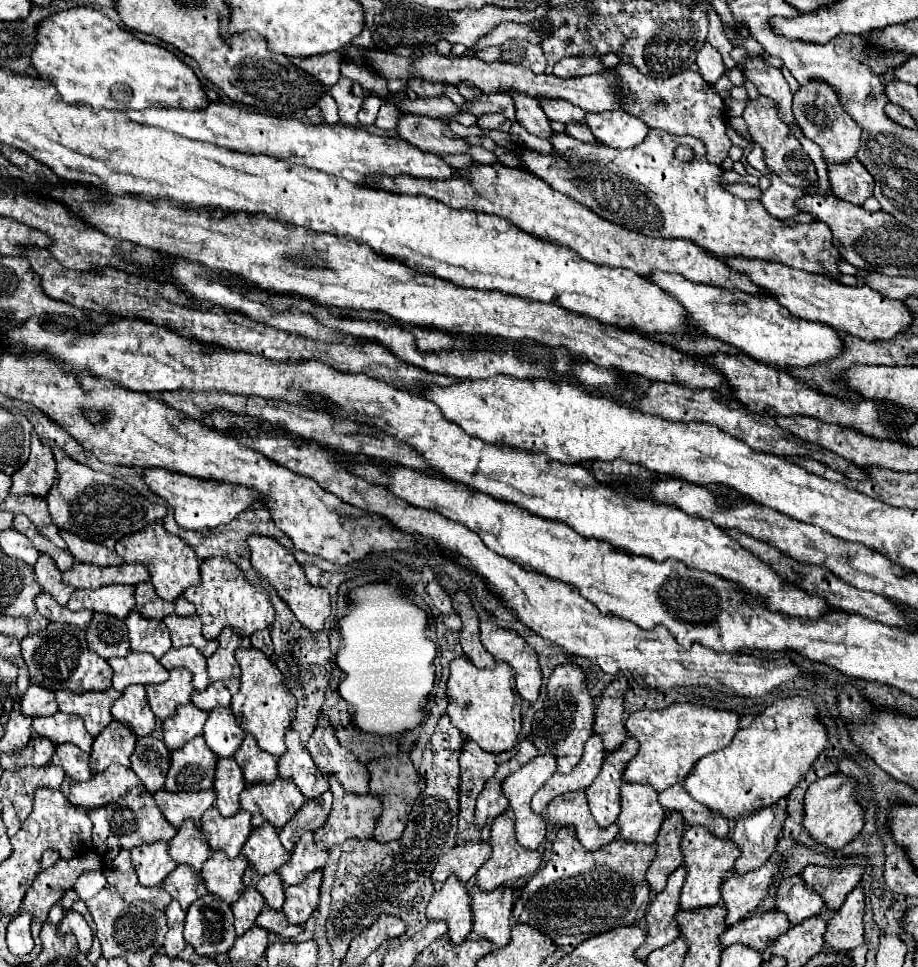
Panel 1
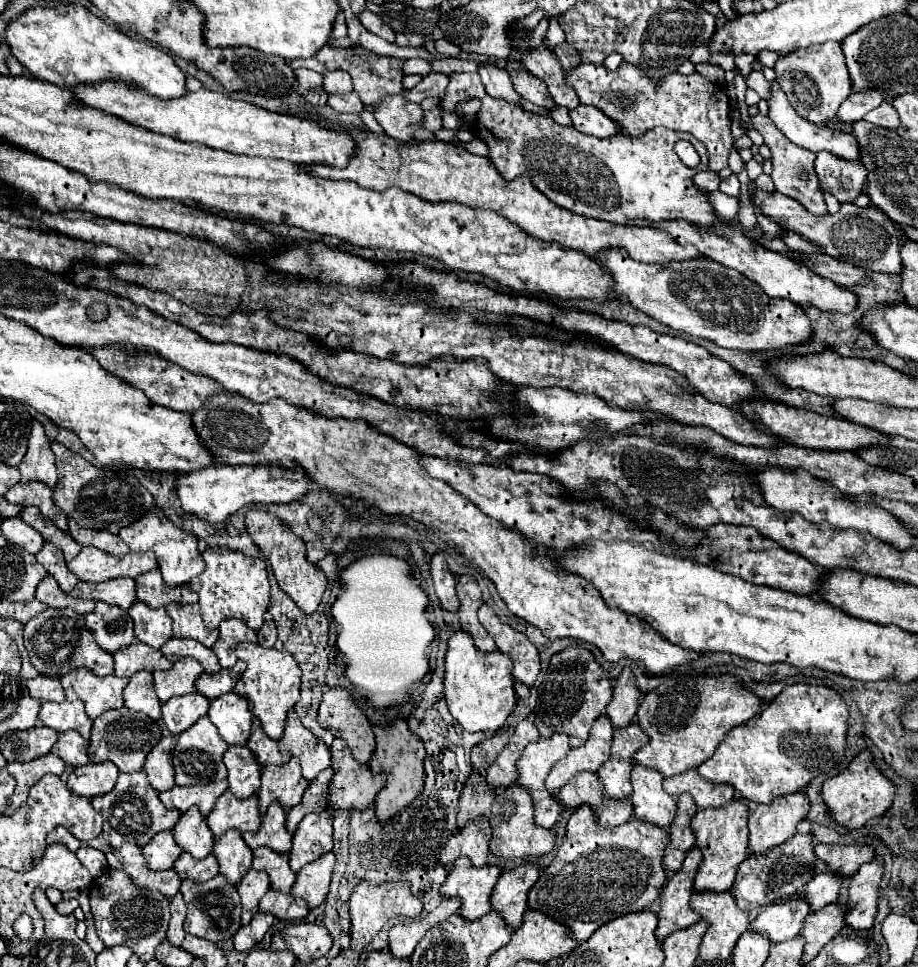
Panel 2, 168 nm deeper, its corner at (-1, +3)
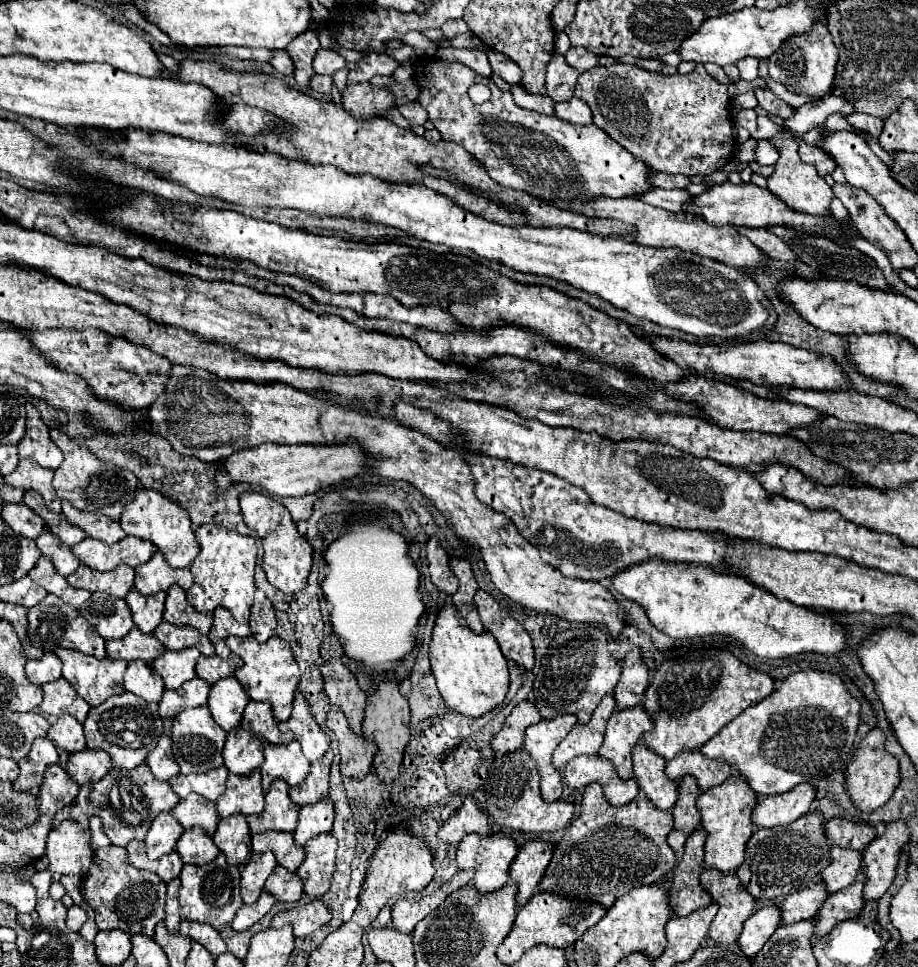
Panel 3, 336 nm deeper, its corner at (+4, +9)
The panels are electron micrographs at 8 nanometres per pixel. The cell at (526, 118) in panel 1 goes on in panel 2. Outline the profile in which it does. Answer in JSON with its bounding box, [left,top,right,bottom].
[478,65,522,103]

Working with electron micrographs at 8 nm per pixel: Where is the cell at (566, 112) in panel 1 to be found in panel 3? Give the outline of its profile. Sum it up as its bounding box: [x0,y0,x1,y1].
[489,51,521,85]

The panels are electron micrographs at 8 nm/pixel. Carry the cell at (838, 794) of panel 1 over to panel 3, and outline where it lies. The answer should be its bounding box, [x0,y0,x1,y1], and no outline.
[845,727,901,811]

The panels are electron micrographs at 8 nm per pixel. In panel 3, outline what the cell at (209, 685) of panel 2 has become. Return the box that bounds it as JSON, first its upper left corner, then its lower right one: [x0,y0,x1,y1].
[197,655,235,683]

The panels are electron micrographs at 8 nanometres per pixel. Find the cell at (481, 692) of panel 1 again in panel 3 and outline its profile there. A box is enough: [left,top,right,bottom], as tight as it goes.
[429,603,509,717]

